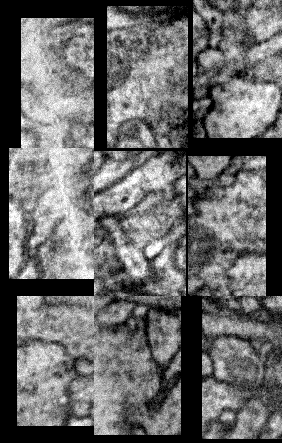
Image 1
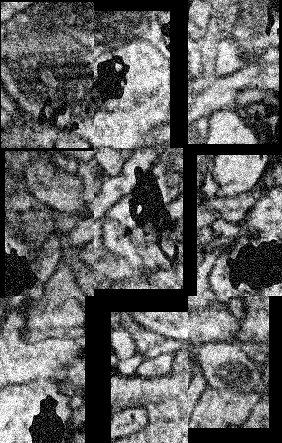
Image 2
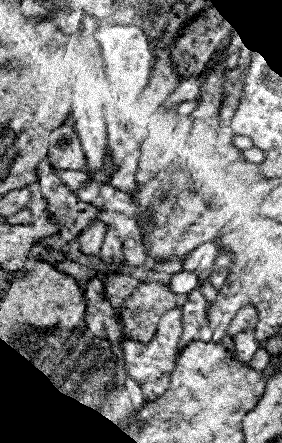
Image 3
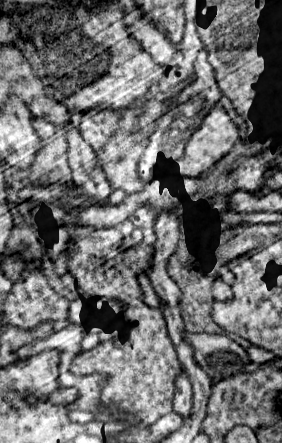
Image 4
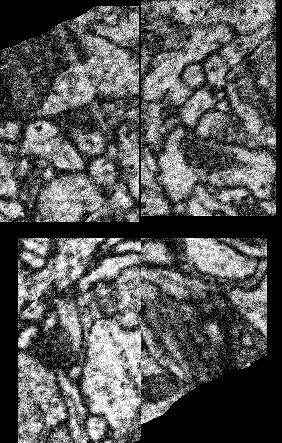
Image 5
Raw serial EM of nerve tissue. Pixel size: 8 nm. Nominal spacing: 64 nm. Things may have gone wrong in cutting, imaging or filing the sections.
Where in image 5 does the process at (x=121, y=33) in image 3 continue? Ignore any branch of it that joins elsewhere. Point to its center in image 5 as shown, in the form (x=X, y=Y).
(x=209, y=256)

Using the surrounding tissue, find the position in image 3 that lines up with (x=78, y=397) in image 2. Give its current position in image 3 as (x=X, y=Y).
(x=224, y=334)

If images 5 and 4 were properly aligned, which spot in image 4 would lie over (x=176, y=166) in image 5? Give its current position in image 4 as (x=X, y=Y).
(x=117, y=174)

